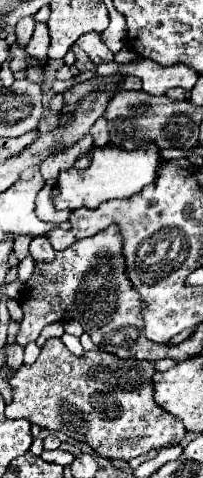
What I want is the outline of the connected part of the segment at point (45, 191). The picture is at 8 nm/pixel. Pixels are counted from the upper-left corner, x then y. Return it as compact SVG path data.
M47 180L45 186L39 192L36 200L35 212L38 218L44 222L59 224L68 221L70 210L57 210L51 199L53 190L56 188L56 180Z

